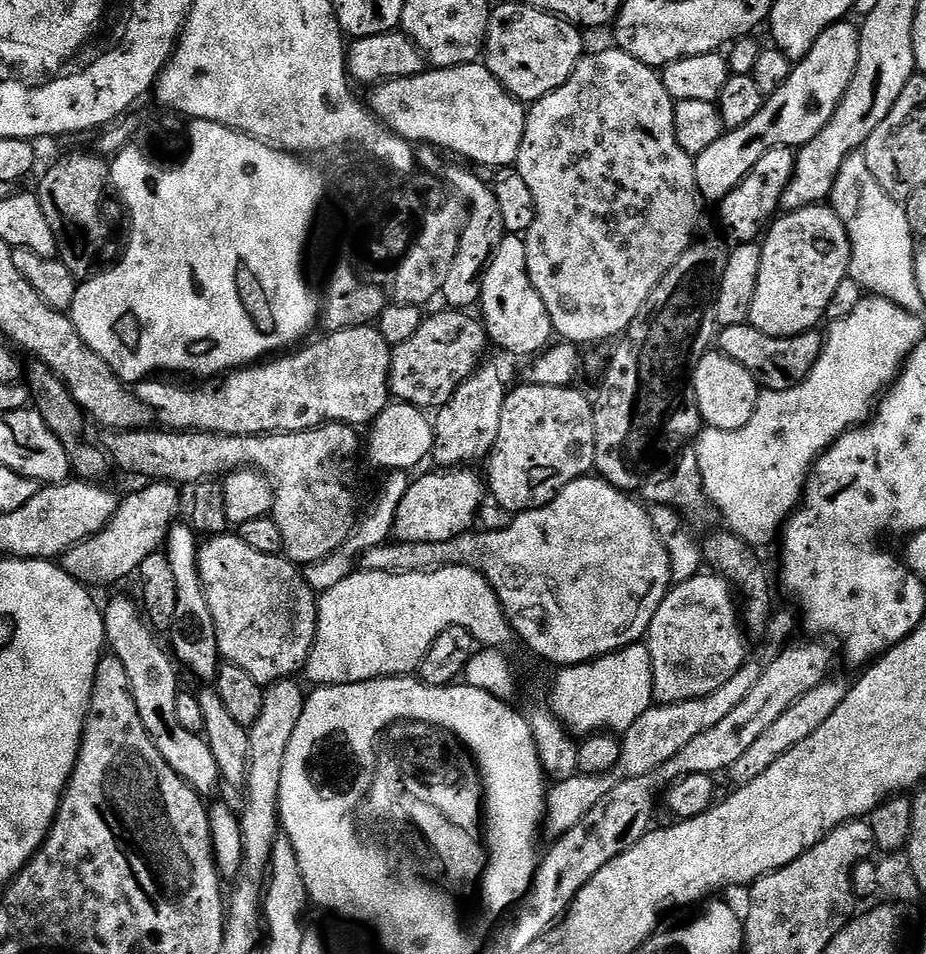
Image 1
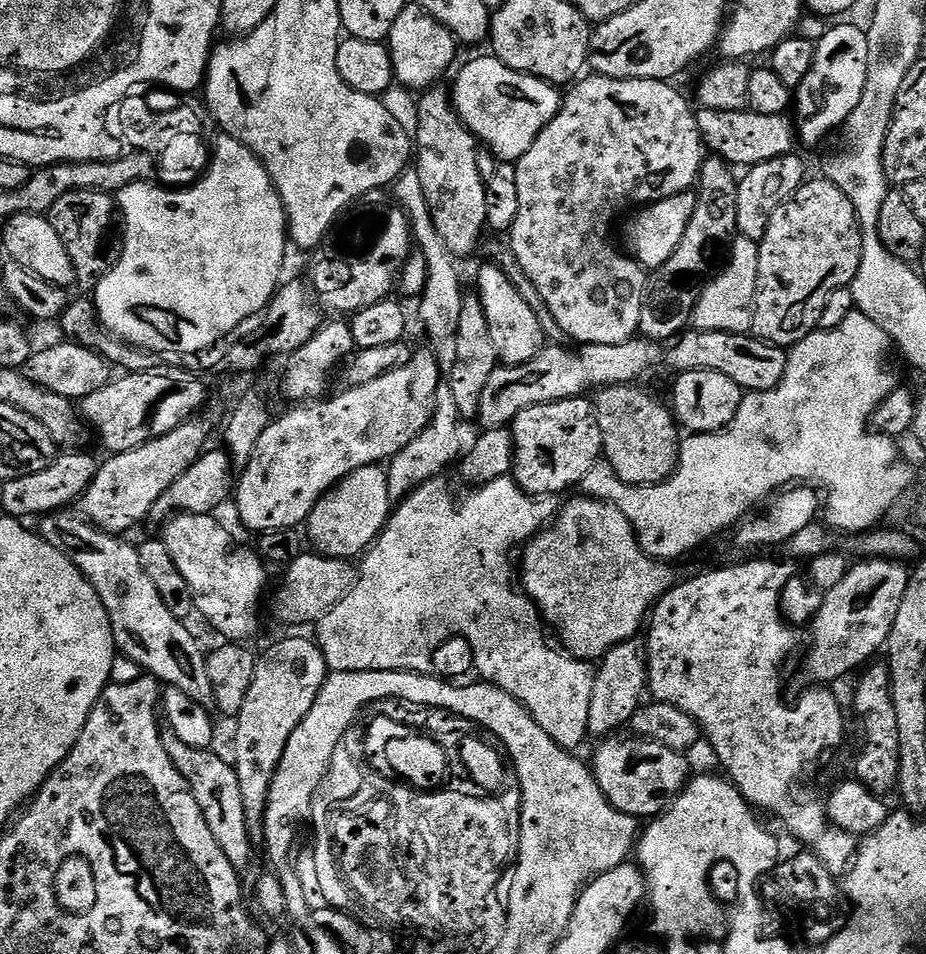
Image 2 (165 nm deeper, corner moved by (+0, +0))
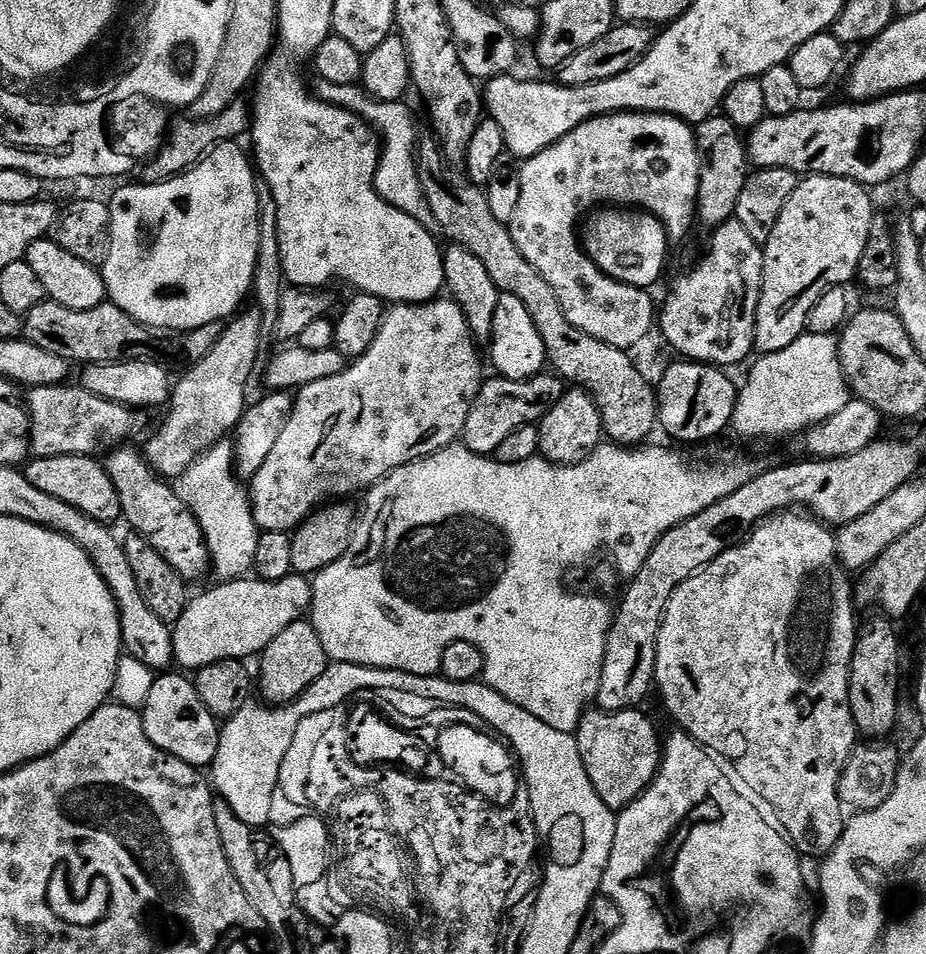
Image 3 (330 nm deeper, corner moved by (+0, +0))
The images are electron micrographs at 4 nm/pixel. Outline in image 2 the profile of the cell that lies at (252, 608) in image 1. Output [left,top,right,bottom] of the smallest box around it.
[162,512,269,642]

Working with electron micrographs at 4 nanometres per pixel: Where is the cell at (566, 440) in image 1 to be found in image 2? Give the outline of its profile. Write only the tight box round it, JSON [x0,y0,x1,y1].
[510,399,604,498]

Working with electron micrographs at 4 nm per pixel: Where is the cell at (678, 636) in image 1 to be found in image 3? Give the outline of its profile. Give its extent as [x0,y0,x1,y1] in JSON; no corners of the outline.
[654,510,858,858]

